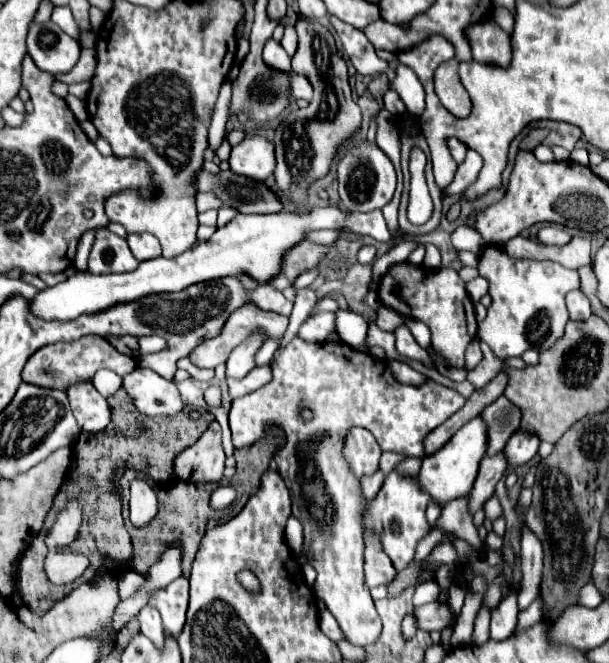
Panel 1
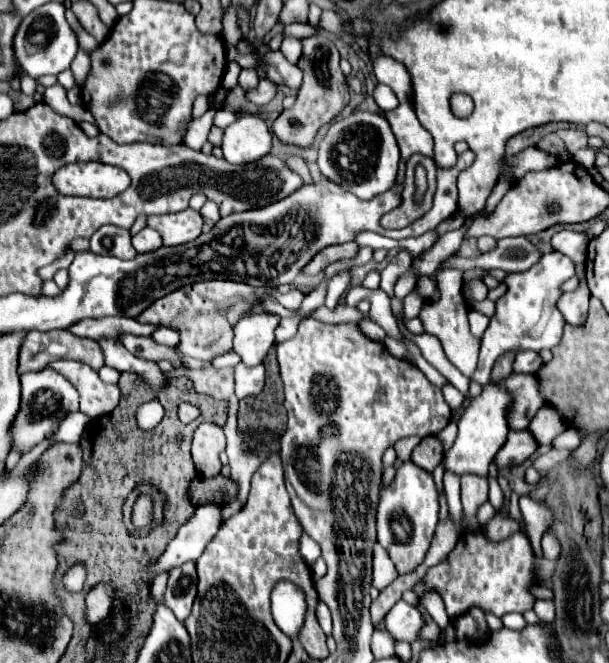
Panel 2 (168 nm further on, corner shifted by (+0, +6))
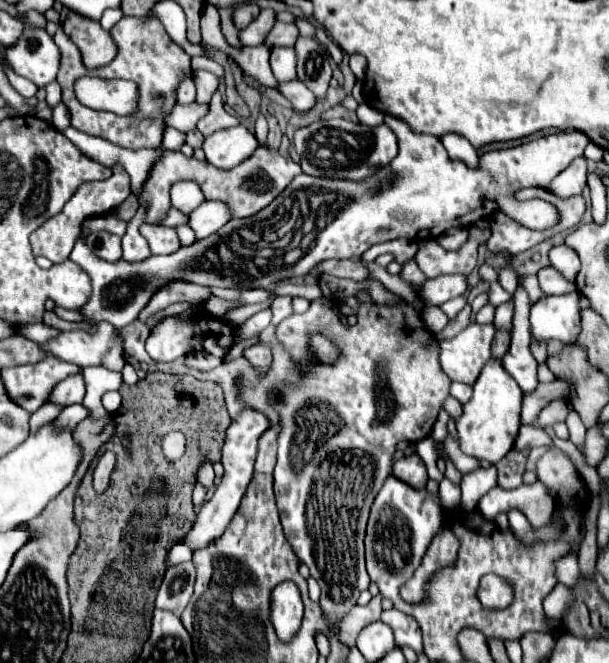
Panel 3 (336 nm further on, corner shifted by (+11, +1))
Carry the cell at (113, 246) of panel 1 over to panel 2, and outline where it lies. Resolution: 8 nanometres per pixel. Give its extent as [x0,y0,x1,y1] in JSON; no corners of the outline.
[90,225,136,259]

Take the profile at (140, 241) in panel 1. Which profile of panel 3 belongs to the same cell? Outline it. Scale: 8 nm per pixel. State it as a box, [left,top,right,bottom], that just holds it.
[123,208,151,262]

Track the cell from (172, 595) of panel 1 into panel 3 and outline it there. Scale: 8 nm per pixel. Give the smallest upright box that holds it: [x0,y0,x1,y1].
[155,562,195,616]

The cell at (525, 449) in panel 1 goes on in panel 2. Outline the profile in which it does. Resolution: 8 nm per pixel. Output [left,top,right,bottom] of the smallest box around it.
[530,405,566,445]

